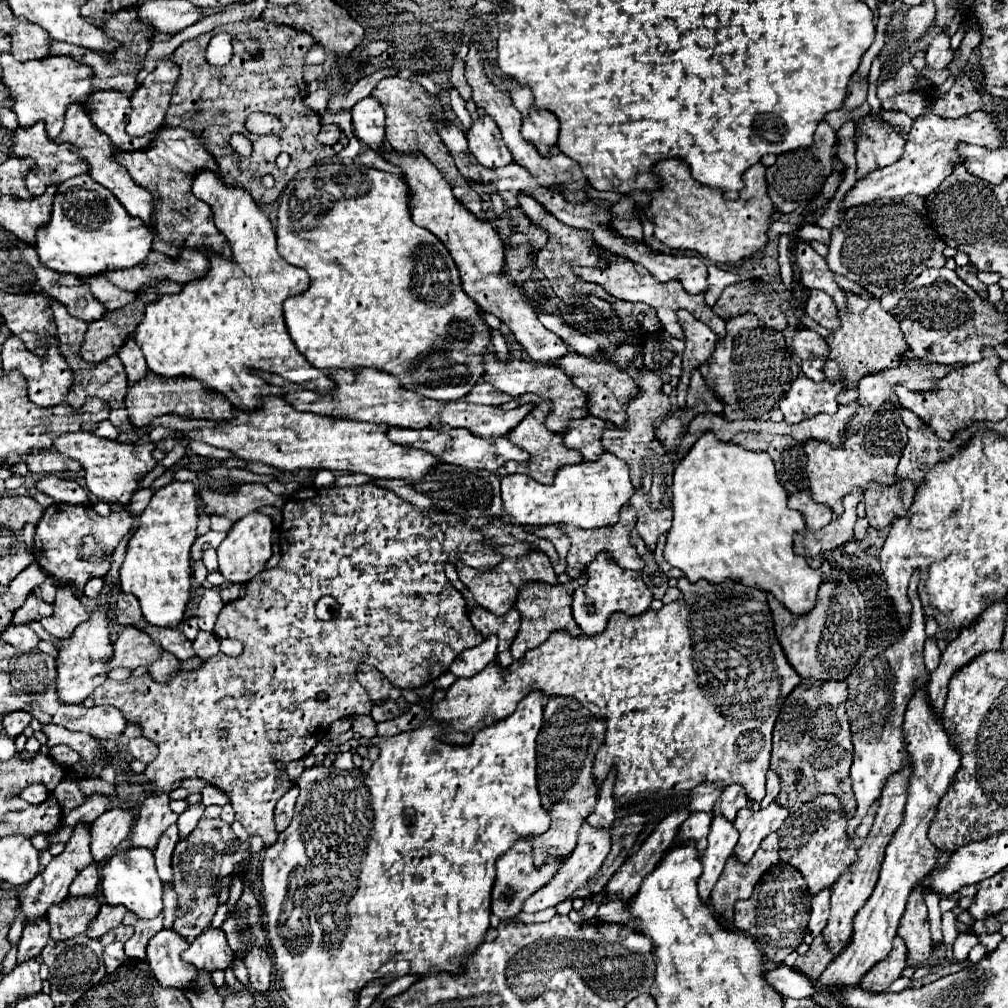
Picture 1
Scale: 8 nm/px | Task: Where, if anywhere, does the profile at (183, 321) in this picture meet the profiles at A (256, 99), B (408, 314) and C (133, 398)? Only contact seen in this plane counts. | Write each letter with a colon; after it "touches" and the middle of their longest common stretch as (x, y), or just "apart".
A: touches (239, 186)
B: touches (292, 296)
C: touches (200, 381)

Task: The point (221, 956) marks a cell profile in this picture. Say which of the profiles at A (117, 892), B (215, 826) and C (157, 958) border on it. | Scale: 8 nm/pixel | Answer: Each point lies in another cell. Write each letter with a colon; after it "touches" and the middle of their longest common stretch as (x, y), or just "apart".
A: apart
B: touches (199, 934)
C: touches (186, 960)

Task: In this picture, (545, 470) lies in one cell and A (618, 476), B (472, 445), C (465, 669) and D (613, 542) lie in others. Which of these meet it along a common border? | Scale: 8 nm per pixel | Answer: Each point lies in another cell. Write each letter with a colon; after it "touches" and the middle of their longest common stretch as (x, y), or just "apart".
A: touches (552, 478)
B: touches (520, 447)
C: apart
D: apart

